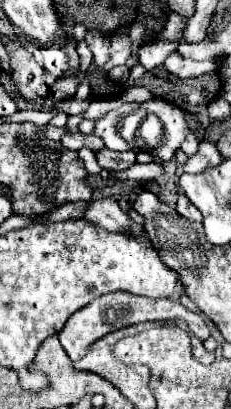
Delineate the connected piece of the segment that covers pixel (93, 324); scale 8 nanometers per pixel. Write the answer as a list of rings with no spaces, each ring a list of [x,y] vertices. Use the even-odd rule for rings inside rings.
[[[109,292],[109,294],[93,300],[85,308],[81,308],[77,314],[73,314],[67,320],[65,328],[59,332],[59,340],[61,340],[63,348],[67,350],[69,358],[75,362],[75,360],[81,360],[81,356],[85,356],[85,348],[89,344],[93,344],[93,340],[99,340],[101,336],[105,336],[113,330],[127,328],[127,326],[133,326],[133,324],[139,324],[139,322],[165,322],[165,320],[175,320],[175,318],[185,320],[189,330],[199,340],[209,338],[209,328],[207,328],[205,320],[199,314],[187,310],[183,304],[179,304],[171,298],[145,298],[145,296],[135,296],[135,294],[129,294],[129,292]]]

